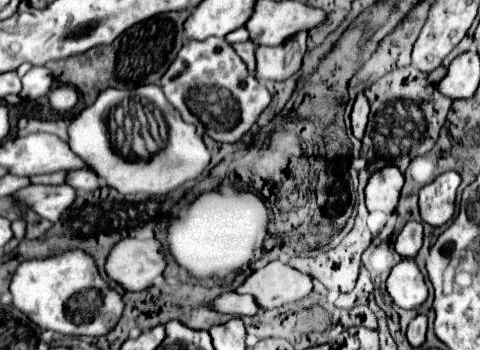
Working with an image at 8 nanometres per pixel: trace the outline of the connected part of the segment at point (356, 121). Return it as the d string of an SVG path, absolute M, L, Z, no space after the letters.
M360 93L356 97L354 109L352 109L352 133L354 133L356 139L364 137L364 129L366 129L366 123L368 123L368 113L370 113L368 99Z

